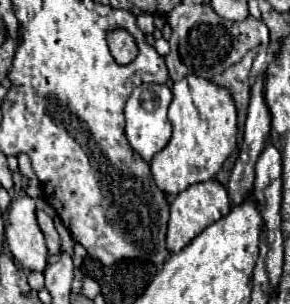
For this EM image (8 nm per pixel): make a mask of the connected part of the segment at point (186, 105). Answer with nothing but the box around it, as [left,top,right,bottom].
[151,74,237,194]

